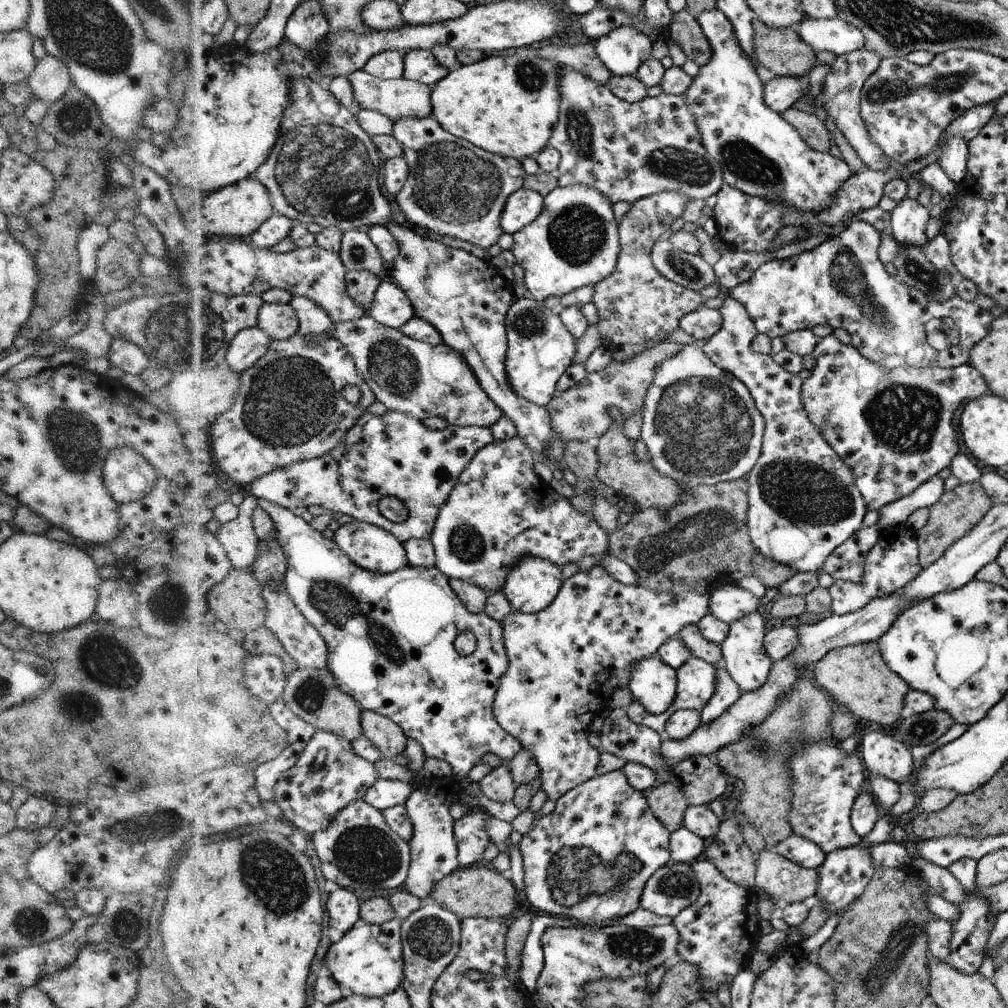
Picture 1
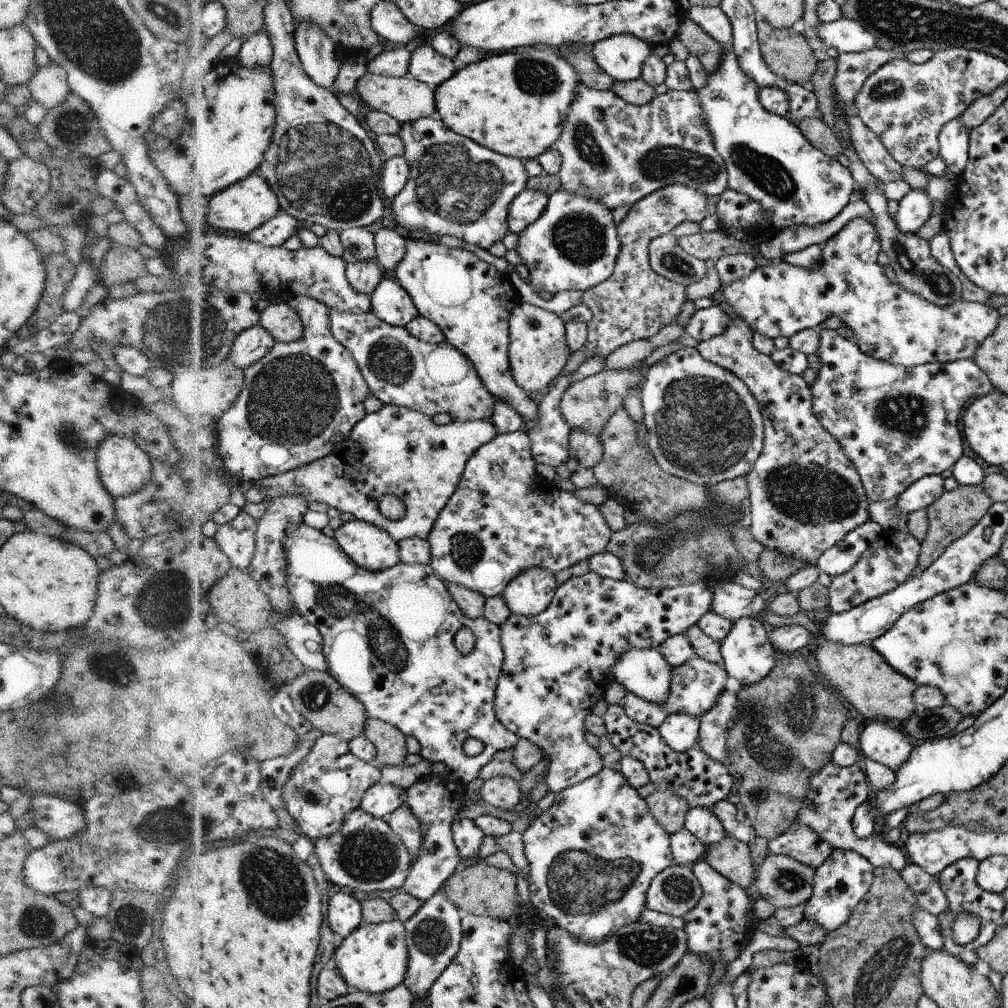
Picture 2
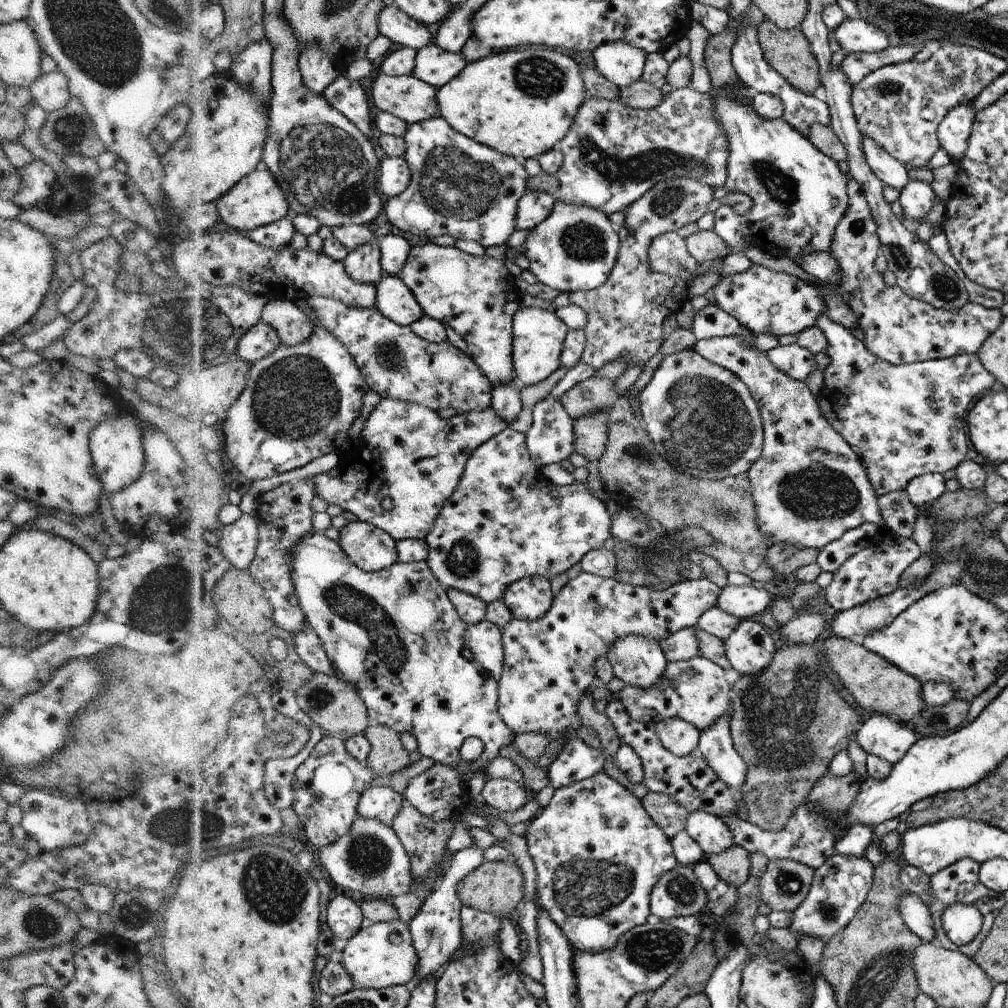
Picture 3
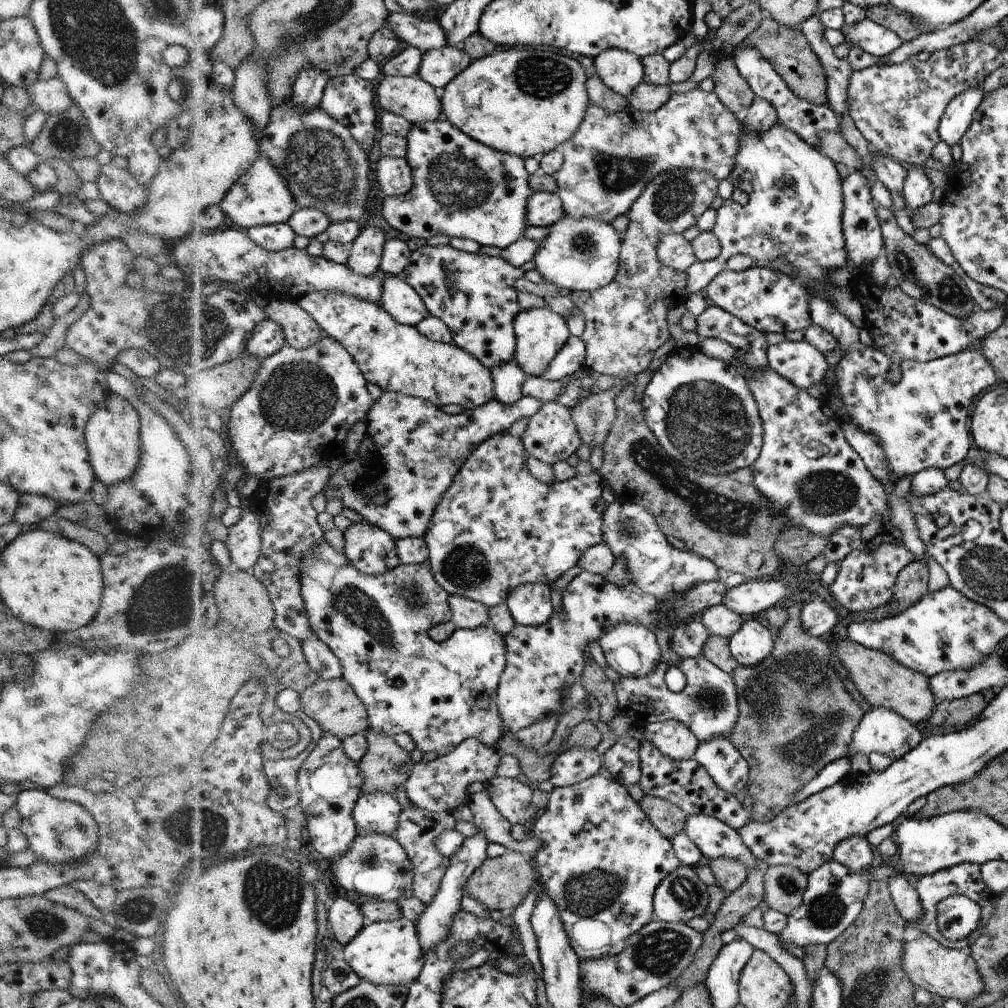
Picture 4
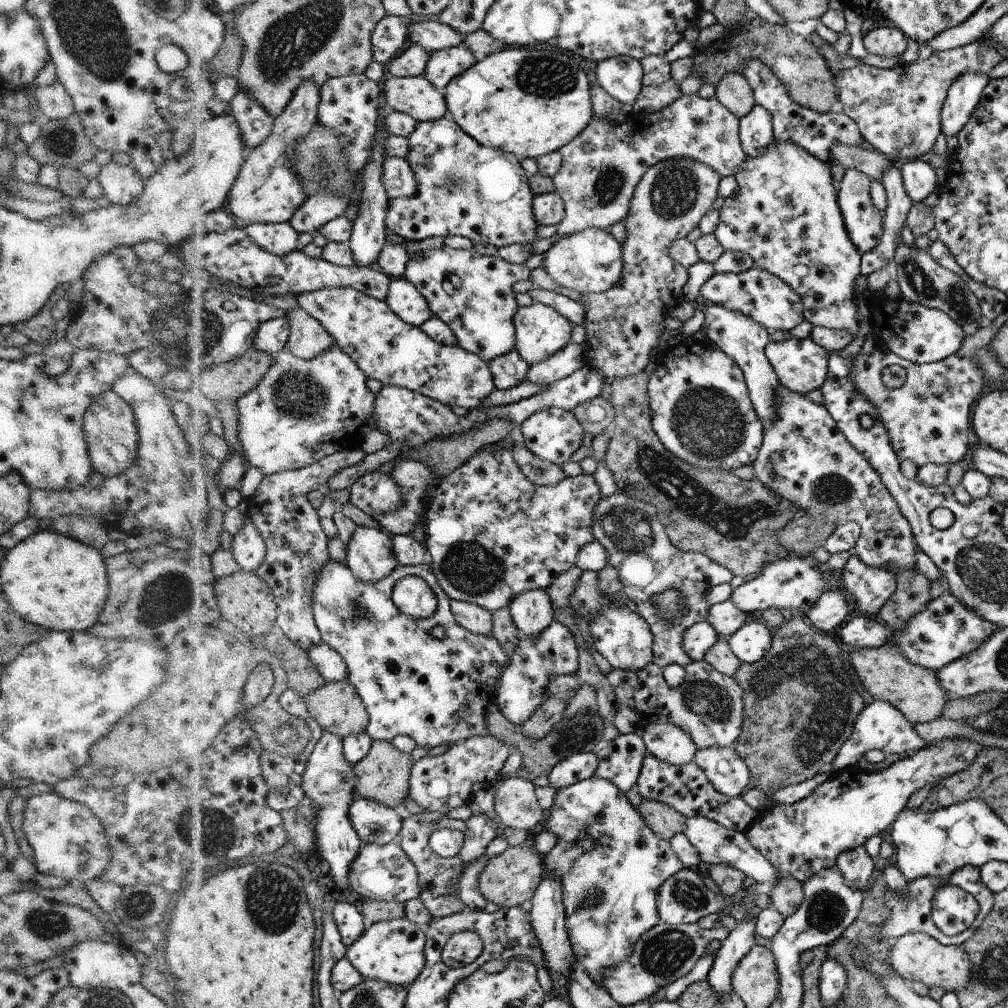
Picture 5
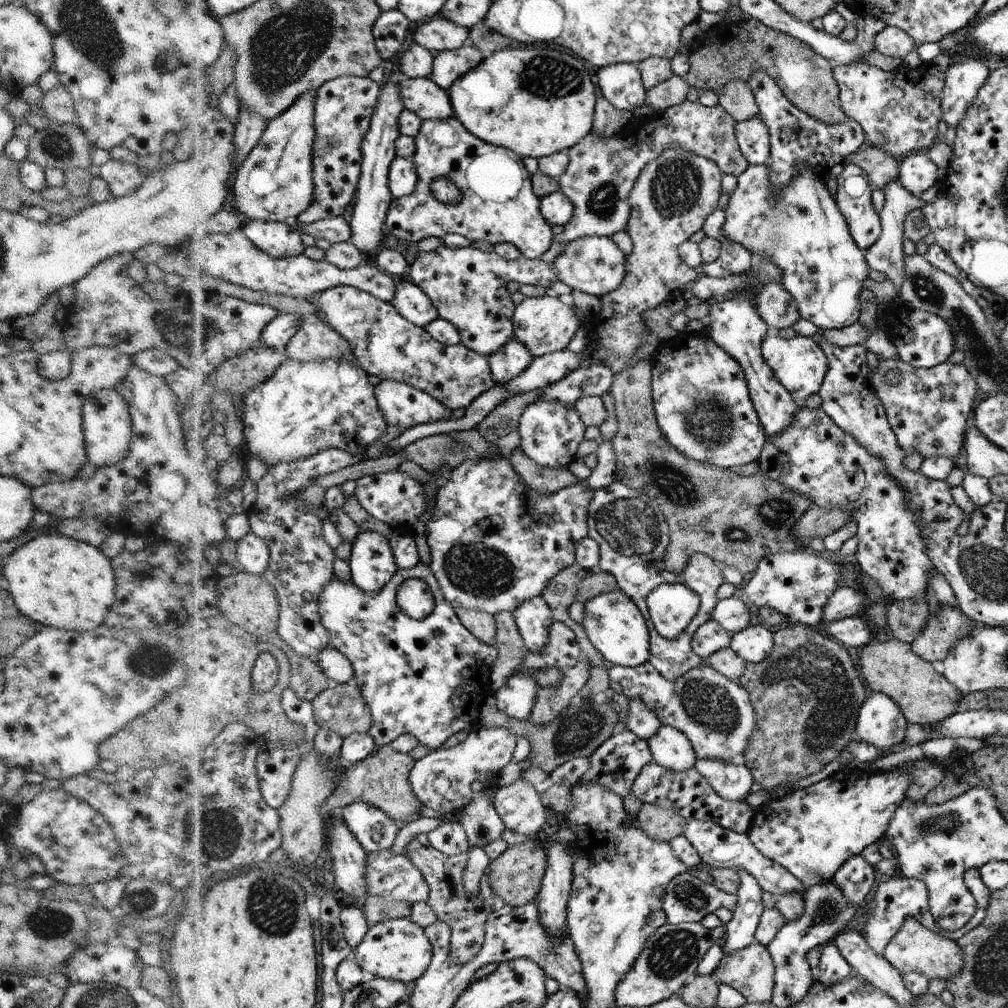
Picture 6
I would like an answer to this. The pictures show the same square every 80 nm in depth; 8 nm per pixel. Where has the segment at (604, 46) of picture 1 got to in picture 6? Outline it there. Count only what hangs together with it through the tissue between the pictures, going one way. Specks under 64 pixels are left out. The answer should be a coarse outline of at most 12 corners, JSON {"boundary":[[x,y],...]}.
{"boundary":[[634,64],[598,70],[601,95],[618,110],[647,101]]}

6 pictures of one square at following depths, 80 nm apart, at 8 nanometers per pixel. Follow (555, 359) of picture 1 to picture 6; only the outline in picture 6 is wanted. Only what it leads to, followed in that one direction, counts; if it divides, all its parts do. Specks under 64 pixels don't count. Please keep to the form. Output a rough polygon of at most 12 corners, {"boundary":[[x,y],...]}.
{"boundary":[[551,292],[516,306],[517,342],[532,357],[567,349],[583,326]]}

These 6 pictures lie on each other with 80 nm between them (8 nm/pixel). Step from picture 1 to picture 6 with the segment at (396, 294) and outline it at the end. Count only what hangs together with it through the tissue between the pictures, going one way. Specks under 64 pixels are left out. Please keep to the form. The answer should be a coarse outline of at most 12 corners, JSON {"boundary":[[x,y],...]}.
{"boundary":[[399,280],[393,301],[420,327],[440,319],[432,298],[418,284]]}

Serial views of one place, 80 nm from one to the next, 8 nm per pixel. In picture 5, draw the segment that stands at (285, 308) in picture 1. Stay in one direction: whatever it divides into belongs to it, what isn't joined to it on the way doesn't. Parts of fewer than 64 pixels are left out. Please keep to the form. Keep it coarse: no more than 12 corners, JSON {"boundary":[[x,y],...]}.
{"boundary":[[303,307],[289,312],[288,350],[314,360],[336,346],[326,326]]}

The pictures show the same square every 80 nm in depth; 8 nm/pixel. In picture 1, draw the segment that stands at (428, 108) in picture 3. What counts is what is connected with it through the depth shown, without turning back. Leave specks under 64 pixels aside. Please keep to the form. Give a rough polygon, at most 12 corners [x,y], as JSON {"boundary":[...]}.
{"boundary":[[349,76],[356,107],[399,118],[434,116],[433,87]]}

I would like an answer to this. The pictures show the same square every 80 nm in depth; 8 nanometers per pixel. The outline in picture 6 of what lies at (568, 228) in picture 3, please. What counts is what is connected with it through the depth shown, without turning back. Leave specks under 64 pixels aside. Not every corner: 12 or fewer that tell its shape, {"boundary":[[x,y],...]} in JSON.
{"boundary":[[579,237],[551,264],[574,291],[598,298],[626,277],[611,237]]}

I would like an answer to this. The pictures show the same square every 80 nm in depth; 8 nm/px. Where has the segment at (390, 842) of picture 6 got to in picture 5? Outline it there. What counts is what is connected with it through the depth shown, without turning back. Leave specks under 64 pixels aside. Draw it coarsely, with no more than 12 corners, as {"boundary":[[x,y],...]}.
{"boundary":[[358,799],[350,810],[365,845],[392,844],[404,811]]}

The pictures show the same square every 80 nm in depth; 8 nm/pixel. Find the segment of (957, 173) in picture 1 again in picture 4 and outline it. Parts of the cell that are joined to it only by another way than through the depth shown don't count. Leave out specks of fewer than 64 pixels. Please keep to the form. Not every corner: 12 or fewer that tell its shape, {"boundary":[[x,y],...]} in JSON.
{"boundary":[[970,89],[947,106],[940,138],[956,146],[973,121],[983,92]]}

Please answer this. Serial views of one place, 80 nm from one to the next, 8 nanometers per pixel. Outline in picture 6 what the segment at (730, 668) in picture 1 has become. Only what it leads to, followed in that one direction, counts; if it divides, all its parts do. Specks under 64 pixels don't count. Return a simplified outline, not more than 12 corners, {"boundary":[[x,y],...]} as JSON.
{"boundary":[[758,624],[732,634],[732,648],[747,664],[770,656],[772,632]]}

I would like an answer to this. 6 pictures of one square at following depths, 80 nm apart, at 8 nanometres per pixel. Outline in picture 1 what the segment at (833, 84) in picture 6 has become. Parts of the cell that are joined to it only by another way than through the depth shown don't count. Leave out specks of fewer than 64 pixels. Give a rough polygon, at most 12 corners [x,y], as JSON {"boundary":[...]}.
{"boundary":[[753,21],[755,60],[801,77],[816,51],[788,28]]}

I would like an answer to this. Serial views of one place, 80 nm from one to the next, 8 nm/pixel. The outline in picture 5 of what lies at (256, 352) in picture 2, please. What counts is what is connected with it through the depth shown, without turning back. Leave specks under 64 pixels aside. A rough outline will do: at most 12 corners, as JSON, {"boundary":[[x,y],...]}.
{"boundary":[[284,316],[260,328],[256,347],[278,355],[288,349],[293,324]]}

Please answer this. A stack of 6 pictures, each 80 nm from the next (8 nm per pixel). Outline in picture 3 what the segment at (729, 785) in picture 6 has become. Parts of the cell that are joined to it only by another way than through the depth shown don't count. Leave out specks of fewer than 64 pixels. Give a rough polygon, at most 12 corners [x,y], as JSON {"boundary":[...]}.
{"boundary":[[731,714],[719,716],[699,736],[696,753],[733,791],[747,762],[731,737]]}

